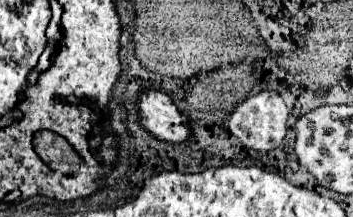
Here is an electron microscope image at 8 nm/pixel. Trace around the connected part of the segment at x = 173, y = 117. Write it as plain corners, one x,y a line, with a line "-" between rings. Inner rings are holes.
148,90
142,94
140,116
142,116
142,126
164,142
184,144
192,138
192,130
186,118
178,112
170,96
162,92

